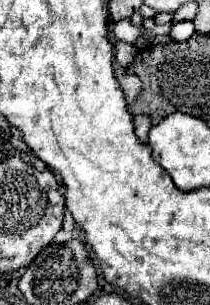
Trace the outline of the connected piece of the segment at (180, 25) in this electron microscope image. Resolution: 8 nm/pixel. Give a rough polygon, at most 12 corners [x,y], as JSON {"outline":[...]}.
{"outline":[[174,22],[168,34],[184,42],[194,34],[194,22]]}

